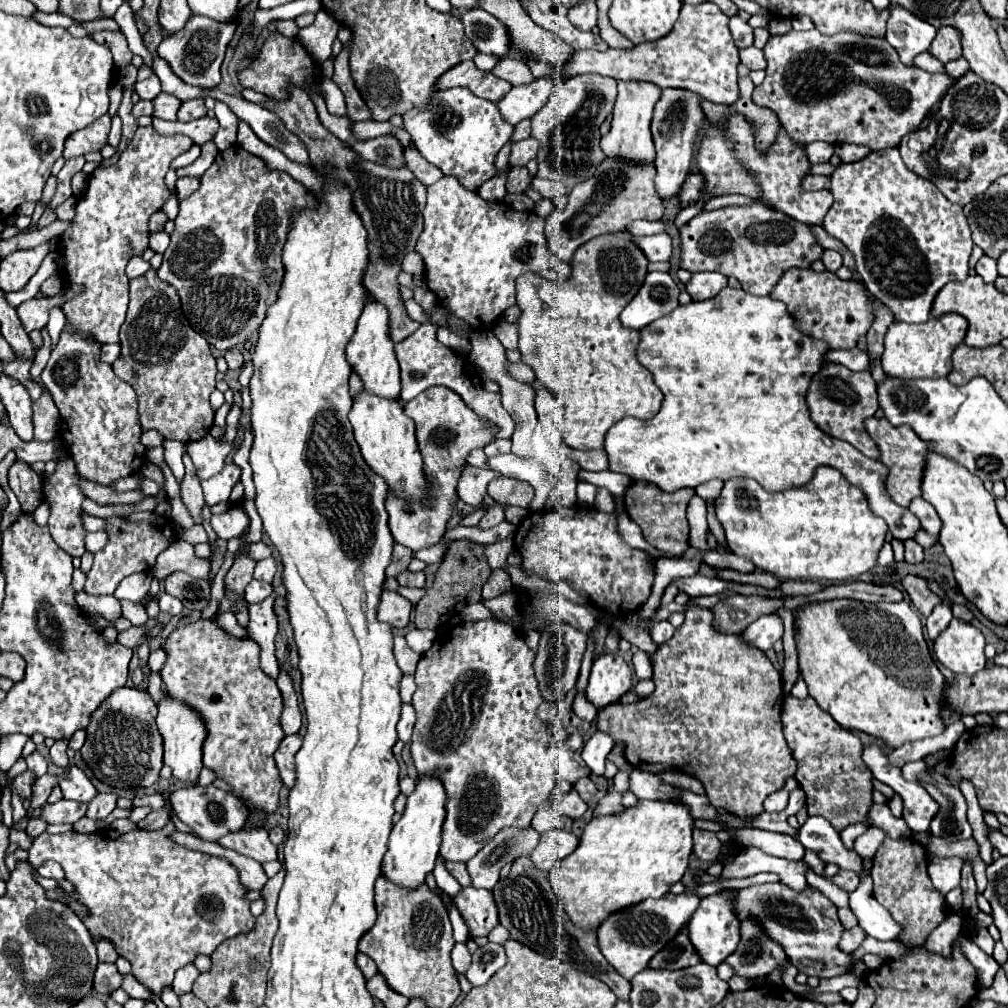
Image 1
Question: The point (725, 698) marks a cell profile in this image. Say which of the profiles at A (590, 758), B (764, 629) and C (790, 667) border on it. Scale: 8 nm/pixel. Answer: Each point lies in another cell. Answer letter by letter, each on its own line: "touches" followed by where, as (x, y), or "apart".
A: touches (606, 732)
B: touches (751, 643)
C: touches (782, 684)

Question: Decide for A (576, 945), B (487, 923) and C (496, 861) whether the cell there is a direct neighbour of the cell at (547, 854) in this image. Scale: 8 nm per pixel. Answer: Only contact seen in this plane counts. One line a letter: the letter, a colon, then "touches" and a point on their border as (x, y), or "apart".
A: touches (537, 865)
B: apart
C: touches (536, 846)

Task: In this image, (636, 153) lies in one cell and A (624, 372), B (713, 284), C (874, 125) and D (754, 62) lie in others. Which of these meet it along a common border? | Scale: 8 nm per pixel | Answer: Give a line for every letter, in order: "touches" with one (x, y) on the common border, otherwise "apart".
A: apart
B: apart
C: apart
D: apart

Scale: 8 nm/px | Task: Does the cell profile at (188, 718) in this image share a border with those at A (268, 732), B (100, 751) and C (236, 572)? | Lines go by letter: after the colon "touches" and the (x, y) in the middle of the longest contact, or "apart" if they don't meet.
A: touches (199, 716)
B: touches (160, 734)
C: apart

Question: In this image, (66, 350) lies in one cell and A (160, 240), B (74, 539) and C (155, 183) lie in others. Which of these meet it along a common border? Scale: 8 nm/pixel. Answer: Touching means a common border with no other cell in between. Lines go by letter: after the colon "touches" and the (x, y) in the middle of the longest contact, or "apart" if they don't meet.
A: apart
B: touches (74, 463)
C: touches (87, 333)

